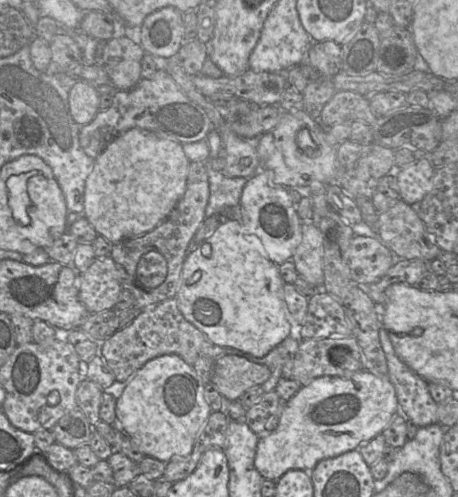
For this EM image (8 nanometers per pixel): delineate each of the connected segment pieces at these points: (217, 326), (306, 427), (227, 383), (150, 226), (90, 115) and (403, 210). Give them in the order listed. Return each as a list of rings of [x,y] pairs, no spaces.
[[[236,219],[222,222],[204,243],[211,246],[210,256],[203,256],[198,247],[184,260],[175,297],[180,312],[215,346],[232,347],[258,358],[265,357],[291,334],[291,324],[286,319],[285,282],[279,274],[279,265],[269,258],[261,240],[255,234],[247,234]]]
[[[365,369],[356,371],[346,376],[322,376],[314,379],[310,384],[302,386],[300,390],[285,403],[284,410],[279,418],[278,426],[272,433],[266,437],[259,438],[256,455],[254,460],[255,468],[265,478],[272,481],[277,481],[288,470],[312,470],[321,460],[336,457],[349,450],[357,449],[361,442],[367,442],[389,425],[392,418],[398,413],[399,403],[395,391],[395,387],[387,377],[379,377]]]
[[[237,355],[218,357],[212,368],[212,383],[221,395],[238,400],[248,390],[259,387],[271,376],[270,369]]]
[[[132,128],[113,139],[95,159],[94,168],[86,180],[83,215],[97,234],[112,244],[146,234],[162,223],[183,197],[190,163],[178,141]]]
[[[76,82],[69,91],[69,109],[74,121],[84,126],[92,122],[98,113],[100,95],[89,84]]]
[[[400,198],[385,212],[379,213],[378,220],[377,237],[396,258],[431,261],[442,251],[426,229],[416,206]]]

